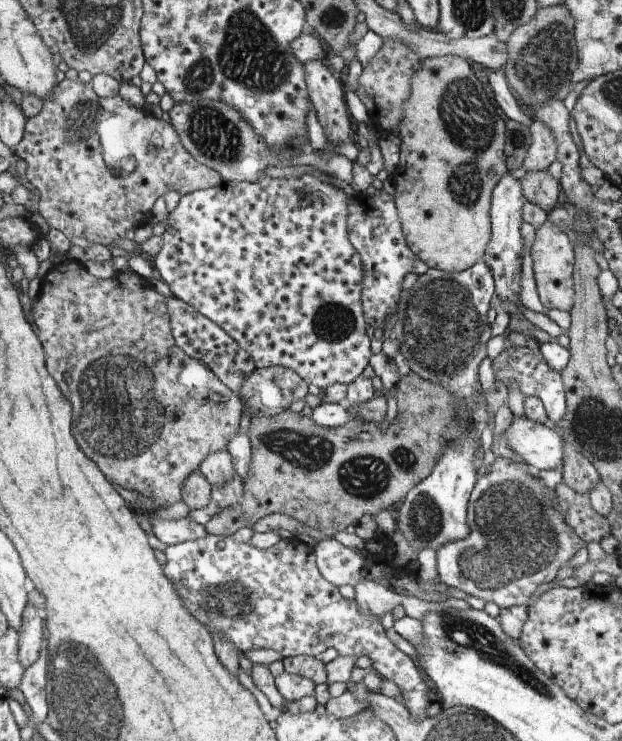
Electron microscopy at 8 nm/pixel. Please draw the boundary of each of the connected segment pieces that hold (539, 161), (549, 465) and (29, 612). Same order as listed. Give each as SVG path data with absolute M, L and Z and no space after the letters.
M533 120L530 131L532 145L526 152L522 168L527 172L548 169L556 159L558 142L556 142L550 127L540 120Z
M514 417L510 428L503 435L512 450L535 472L562 470L564 450L562 438L556 430L550 430L534 420Z
M29 603L23 611L22 628L20 628L18 642L18 660L24 669L29 668L38 660L40 650L42 650L41 644L44 636L41 621L34 604Z

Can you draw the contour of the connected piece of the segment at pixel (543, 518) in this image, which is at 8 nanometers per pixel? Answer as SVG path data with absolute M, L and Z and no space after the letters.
M496 457L492 470L476 482L476 489L471 493L471 501L467 507L467 520L468 525L471 526L468 538L458 540L452 544L444 544L440 550L437 550L436 566L439 580L447 587L457 588L470 596L484 600L489 605L489 609L499 612L506 611L514 606L532 605L532 600L536 600L536 596L540 596L540 588L544 588L544 584L554 582L562 564L568 562L583 545L586 545L581 538L578 538L574 529L566 524L563 514L554 506L554 500L550 498L550 489L546 488L546 485L538 480L538 477L534 478L534 474L530 476L530 472L526 470L526 464L516 464L516 462L510 462L506 458Z

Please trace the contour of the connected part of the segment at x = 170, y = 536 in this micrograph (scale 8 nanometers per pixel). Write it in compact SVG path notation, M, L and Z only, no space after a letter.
M152 515L150 519L152 533L159 541L168 546L204 538L207 534L205 526L197 524L190 516L166 519Z

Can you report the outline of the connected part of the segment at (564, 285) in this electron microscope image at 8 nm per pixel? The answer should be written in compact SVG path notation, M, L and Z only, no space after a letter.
M546 220L540 228L535 230L535 240L531 247L530 255L533 261L533 272L536 274L536 286L540 300L546 308L560 308L561 311L570 313L574 304L574 272L575 250L567 234L550 220Z

